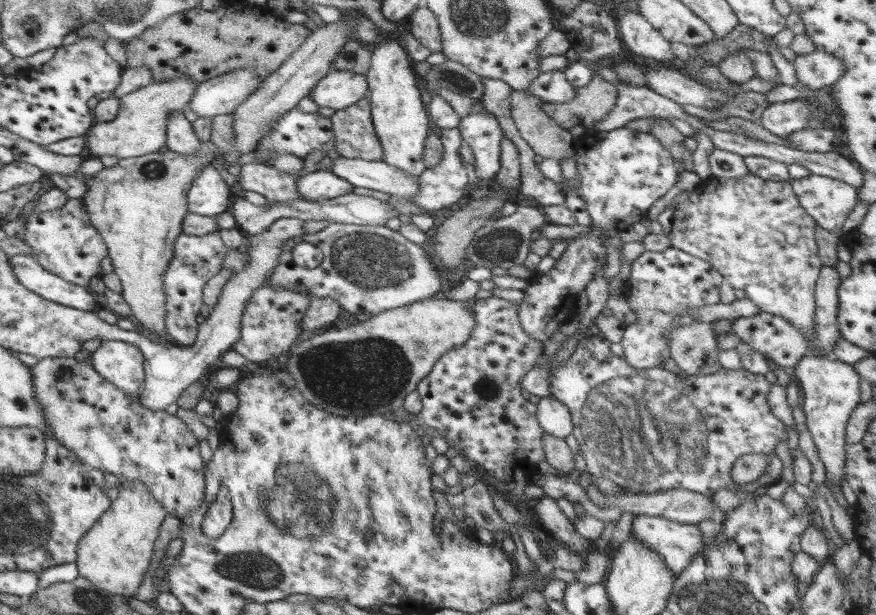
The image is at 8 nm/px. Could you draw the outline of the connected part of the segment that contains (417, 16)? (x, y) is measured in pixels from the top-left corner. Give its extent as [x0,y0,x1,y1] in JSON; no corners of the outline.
[408,4,442,52]

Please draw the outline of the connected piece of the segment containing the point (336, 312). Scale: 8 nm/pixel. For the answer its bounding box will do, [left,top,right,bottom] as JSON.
[302,296,344,332]

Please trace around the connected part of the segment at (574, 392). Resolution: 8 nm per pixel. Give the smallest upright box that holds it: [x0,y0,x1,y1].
[548,333,628,449]

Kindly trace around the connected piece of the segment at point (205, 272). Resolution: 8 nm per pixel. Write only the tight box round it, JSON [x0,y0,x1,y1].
[162,230,231,346]

